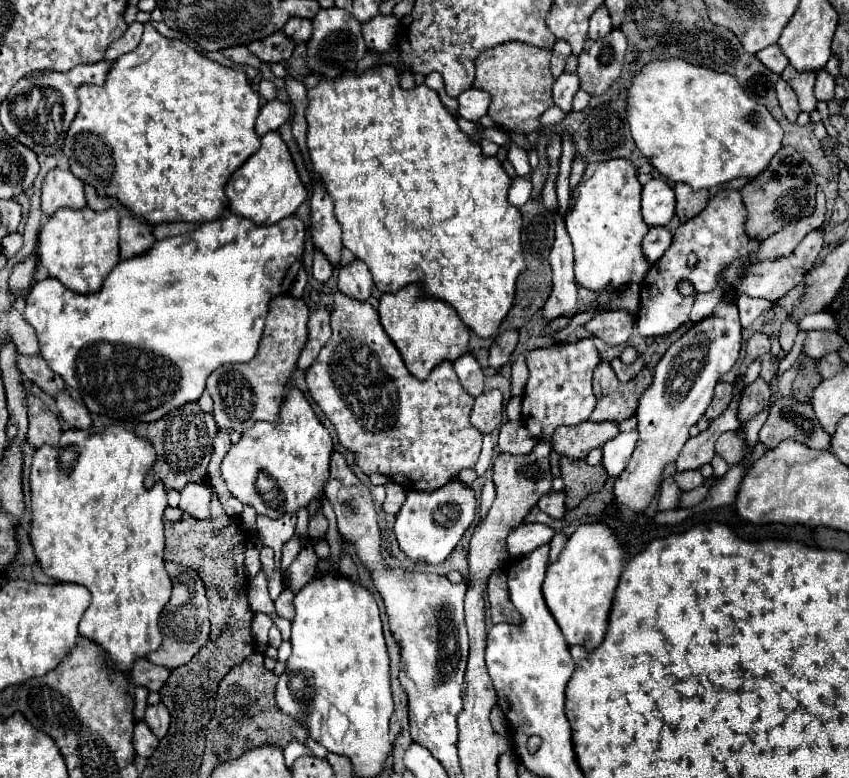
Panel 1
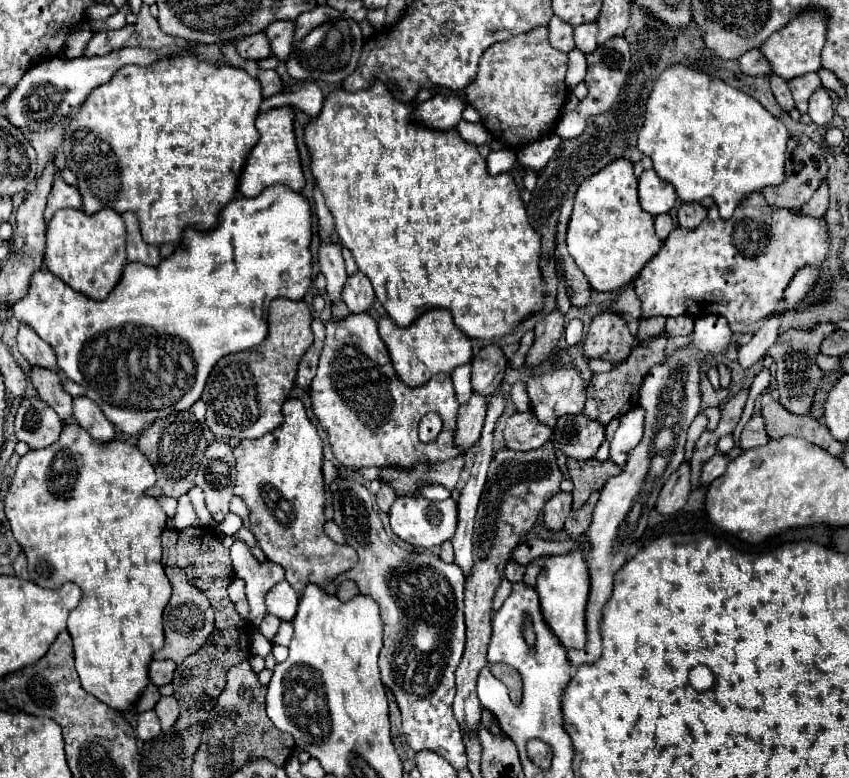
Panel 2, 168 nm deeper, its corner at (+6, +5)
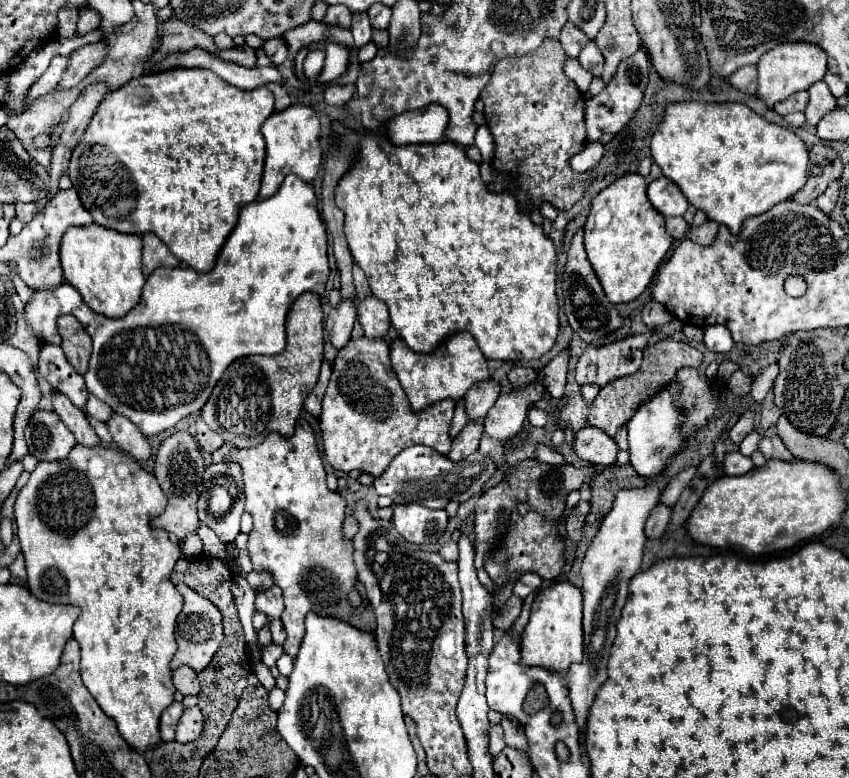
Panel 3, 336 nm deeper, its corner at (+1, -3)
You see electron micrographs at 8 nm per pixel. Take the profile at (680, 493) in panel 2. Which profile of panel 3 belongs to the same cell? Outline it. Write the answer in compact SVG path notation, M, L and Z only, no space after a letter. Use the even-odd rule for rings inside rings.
M658 504L650 518L646 520L646 536L648 538L658 538L664 534L664 530L668 528L668 522L670 522L670 516L672 516L672 506L666 506L666 504Z

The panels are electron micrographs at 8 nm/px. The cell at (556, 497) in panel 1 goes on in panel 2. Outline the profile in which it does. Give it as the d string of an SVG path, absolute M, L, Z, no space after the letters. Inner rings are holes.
M559 492L545 504L543 518L549 530L563 530L563 524L571 512L571 502L573 498L569 492Z

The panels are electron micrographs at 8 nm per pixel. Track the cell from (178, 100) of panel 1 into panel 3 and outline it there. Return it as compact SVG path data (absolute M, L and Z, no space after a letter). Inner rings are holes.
M172 68L172 70L164 70L164 72L156 72L156 74L144 74L140 78L132 78L128 84L110 92L100 102L80 144L72 152L68 176L82 200L84 208L92 214L94 224L100 224L100 226L116 230L116 232L126 232L126 234L154 232L180 262L186 262L190 268L194 268L198 272L208 272L214 266L216 256L218 256L220 248L224 246L226 238L234 230L240 208L258 198L260 178L262 178L262 168L264 168L264 150L266 150L260 126L272 112L274 112L274 96L266 86L260 86L254 90L242 90L242 88L236 88L236 86L224 82L222 78L218 78L216 74L212 74L210 70L204 70L204 68Z

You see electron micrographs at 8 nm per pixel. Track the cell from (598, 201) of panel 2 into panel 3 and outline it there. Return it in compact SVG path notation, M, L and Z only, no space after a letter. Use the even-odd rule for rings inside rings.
M624 174L592 200L584 226L584 248L610 302L636 300L650 284L670 246L672 238L664 230L664 216L648 202L646 180L640 174Z

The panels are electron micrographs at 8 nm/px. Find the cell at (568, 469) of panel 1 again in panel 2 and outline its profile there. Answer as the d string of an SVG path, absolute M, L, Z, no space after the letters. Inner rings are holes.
M569 460L569 474L571 474L571 480L575 484L575 488L573 488L573 510L581 508L595 490L601 490L605 486L605 482L611 476L621 474L621 470L623 468L611 460L607 460L607 462Z

